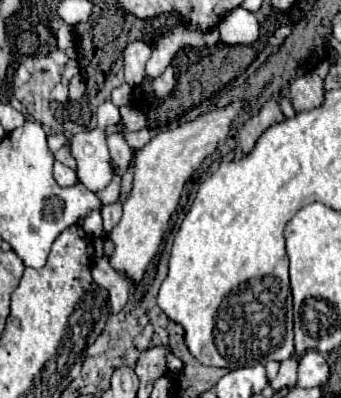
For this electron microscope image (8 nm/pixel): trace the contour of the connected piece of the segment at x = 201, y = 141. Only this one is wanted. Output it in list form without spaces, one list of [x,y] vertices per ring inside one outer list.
[[[237,100],[237,102],[231,102],[229,106],[209,110],[191,122],[159,132],[155,138],[151,138],[149,144],[145,144],[139,150],[135,158],[131,196],[123,204],[121,222],[111,230],[111,236],[109,236],[115,244],[115,252],[109,258],[115,270],[125,272],[133,282],[141,282],[147,264],[155,258],[159,250],[163,232],[167,230],[169,218],[179,204],[185,182],[203,164],[203,160],[217,150],[219,142],[227,138],[233,120],[237,120],[245,110],[247,110],[245,100]]]

